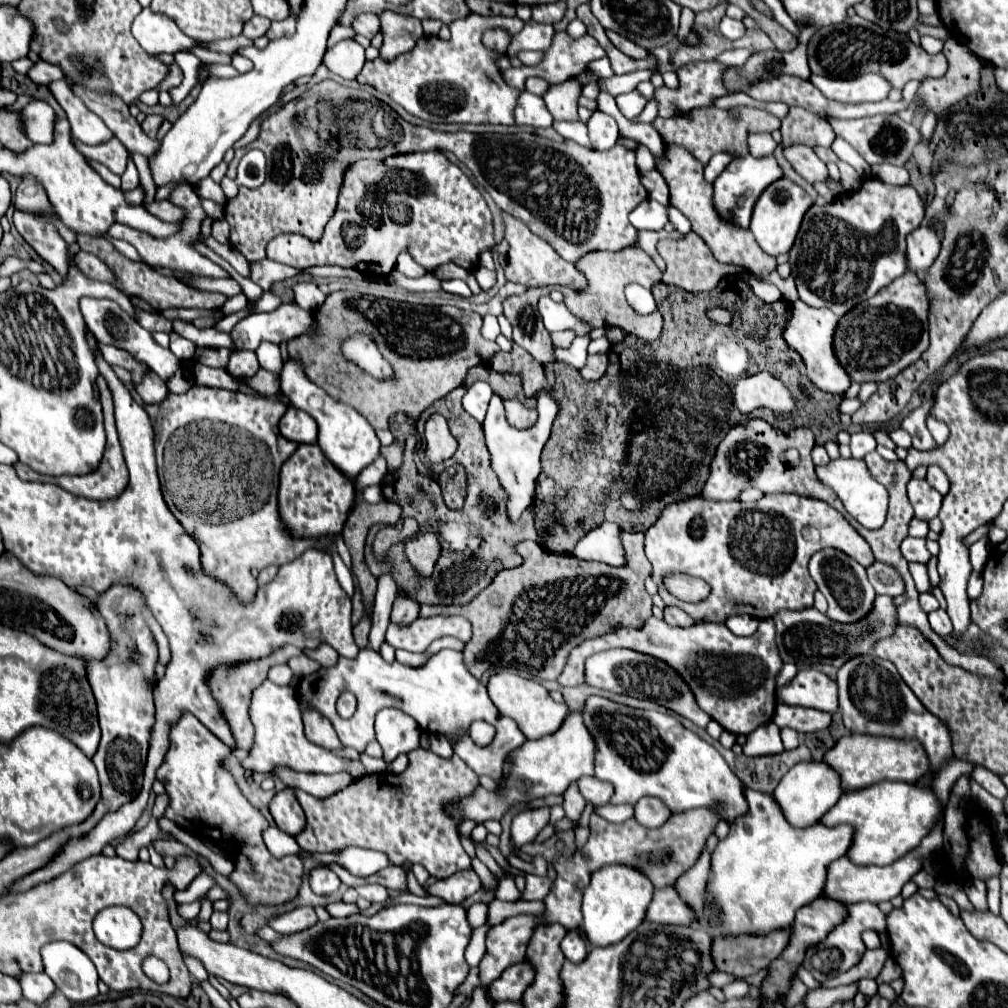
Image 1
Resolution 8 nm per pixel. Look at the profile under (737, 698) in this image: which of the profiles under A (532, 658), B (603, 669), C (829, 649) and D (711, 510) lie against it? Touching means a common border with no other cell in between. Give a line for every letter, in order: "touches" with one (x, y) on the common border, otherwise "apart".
A: touches (599, 635)
B: touches (653, 658)
C: touches (775, 641)
D: touches (692, 624)

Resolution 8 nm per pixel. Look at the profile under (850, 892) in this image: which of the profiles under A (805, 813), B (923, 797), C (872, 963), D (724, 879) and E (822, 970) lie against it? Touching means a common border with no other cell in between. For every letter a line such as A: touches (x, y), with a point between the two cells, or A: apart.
A: apart
B: touches (894, 860)
C: apart
D: touches (826, 873)
E: touches (863, 901)

